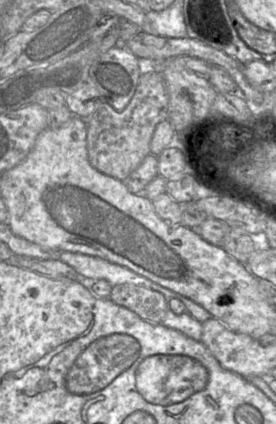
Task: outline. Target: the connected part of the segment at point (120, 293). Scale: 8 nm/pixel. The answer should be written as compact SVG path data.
M115 285L109 298L152 324L161 324L168 310L168 300L163 294L141 285Z

